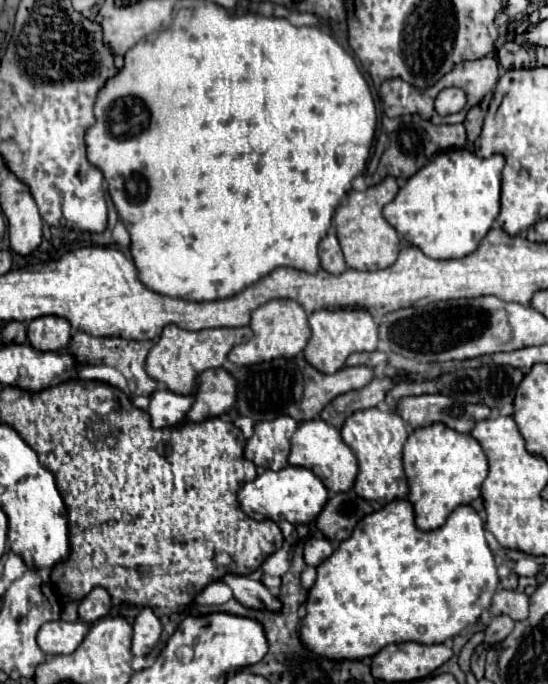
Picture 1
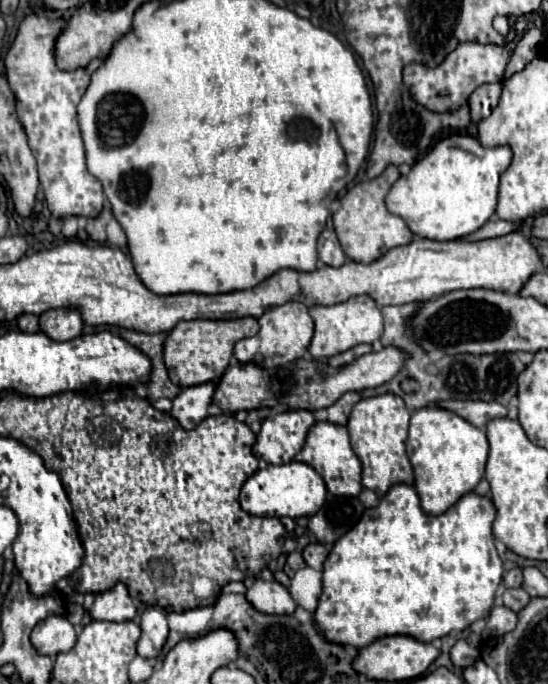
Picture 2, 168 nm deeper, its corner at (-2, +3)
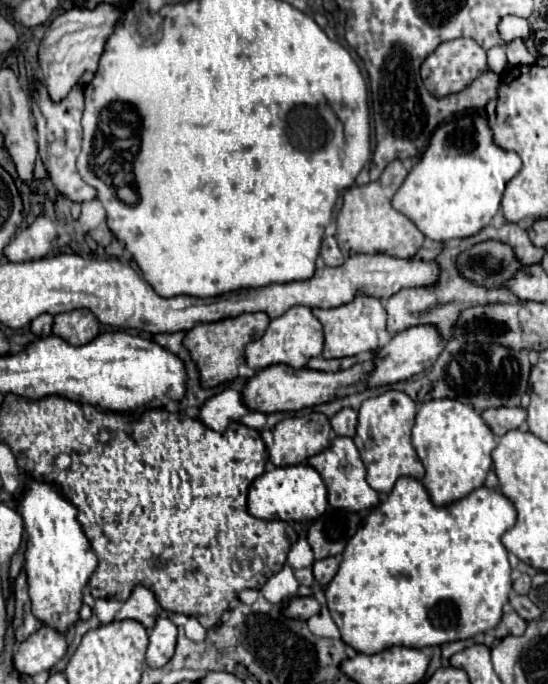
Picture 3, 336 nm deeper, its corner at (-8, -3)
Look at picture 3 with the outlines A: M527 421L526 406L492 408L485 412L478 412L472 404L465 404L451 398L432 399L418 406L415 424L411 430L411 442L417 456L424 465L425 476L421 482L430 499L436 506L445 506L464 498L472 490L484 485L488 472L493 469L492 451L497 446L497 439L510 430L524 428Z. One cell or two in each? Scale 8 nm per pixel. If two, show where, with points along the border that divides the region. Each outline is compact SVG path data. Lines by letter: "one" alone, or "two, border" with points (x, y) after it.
A: two, border (481, 413), (481, 417), (497, 438)

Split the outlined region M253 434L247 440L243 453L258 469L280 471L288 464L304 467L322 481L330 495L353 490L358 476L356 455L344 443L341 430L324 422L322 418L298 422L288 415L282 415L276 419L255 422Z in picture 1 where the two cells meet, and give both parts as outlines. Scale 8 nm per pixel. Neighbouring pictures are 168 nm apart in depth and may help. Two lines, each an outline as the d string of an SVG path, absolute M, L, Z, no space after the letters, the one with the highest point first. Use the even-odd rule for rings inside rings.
M282 415L268 421L255 422L254 435L247 440L244 457L258 469L280 471L288 466L291 440L299 422Z
M322 418L299 422L298 430L294 432L291 440L288 463L312 471L322 481L330 495L353 490L358 476L356 455L344 443L341 430L324 422Z

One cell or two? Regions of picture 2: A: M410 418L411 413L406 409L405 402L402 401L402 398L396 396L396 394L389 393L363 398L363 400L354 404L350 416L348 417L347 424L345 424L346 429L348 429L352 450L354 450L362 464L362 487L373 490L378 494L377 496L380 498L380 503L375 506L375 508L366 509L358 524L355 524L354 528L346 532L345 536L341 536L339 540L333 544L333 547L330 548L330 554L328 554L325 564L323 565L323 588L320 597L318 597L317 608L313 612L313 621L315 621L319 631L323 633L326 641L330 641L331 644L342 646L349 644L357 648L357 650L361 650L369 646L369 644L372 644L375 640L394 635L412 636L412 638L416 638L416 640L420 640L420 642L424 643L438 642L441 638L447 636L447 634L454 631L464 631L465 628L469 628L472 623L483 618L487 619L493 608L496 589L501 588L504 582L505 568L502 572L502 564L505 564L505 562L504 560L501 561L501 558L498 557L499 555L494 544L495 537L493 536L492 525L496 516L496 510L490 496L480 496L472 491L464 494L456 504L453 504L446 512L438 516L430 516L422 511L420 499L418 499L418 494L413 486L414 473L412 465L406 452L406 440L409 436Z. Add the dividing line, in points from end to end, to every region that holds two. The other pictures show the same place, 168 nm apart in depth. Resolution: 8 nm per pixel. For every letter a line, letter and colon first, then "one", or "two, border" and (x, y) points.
A: two, border (412, 485), (396, 483), (380, 499)

